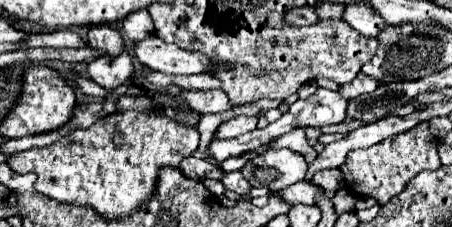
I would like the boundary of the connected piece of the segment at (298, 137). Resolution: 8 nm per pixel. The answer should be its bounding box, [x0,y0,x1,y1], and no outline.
[266,128,318,164]

